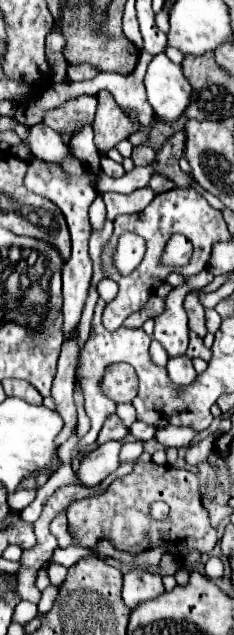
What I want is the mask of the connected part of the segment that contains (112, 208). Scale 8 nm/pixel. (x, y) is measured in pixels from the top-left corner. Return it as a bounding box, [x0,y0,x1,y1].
[100,188,154,220]

